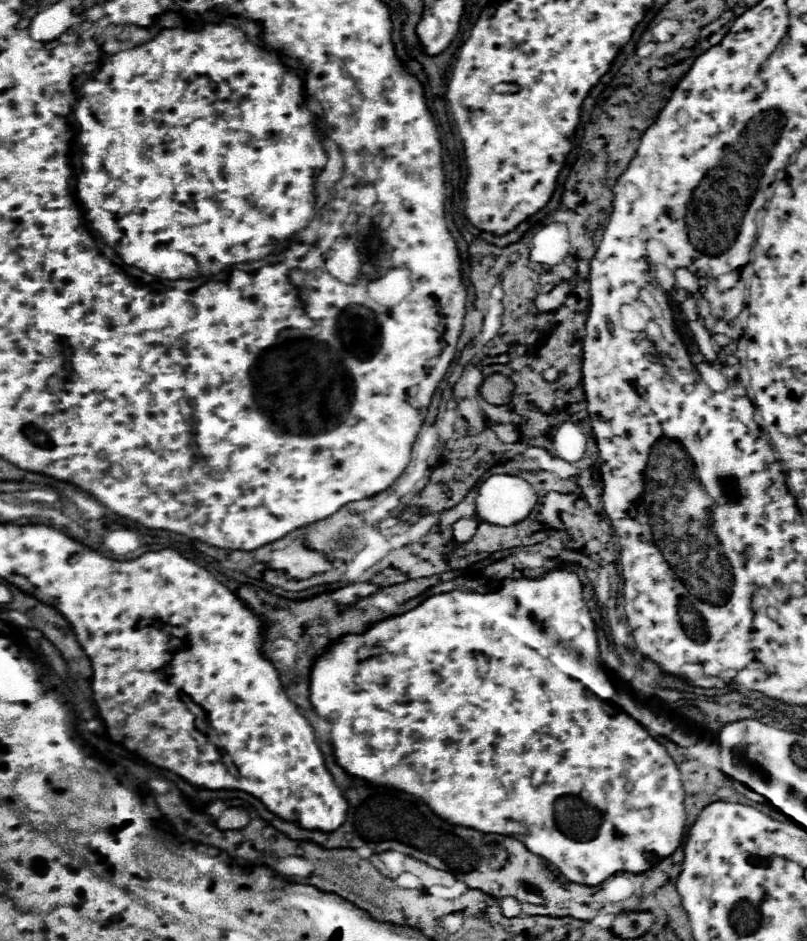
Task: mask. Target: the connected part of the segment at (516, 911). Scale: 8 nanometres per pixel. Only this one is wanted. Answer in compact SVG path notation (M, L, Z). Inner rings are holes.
M505 897L501 901L501 913L505 917L519 917L521 915L521 903L517 899L513 899L513 897Z

